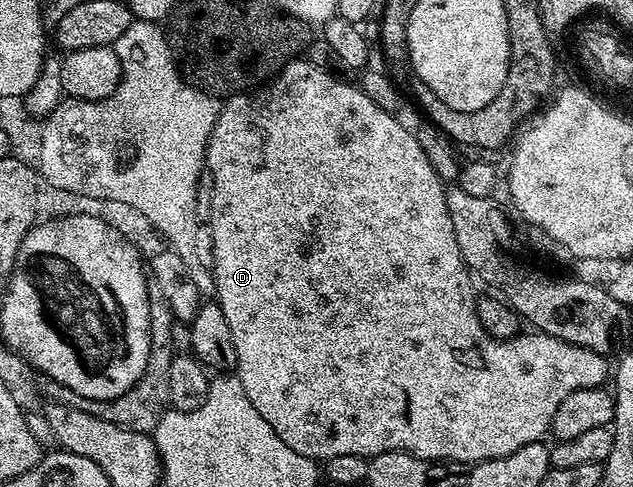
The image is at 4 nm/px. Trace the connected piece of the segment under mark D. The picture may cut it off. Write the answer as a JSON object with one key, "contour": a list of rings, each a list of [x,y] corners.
{"contour":[[[298,58],[281,69],[264,86],[228,97],[221,105],[221,113],[211,130],[211,138],[205,151],[207,176],[208,179],[209,176],[213,179],[213,197],[209,200],[209,232],[213,235],[211,275],[215,285],[215,293],[217,292],[215,302],[223,310],[223,318],[227,318],[227,327],[231,330],[231,342],[235,342],[235,358],[237,359],[235,374],[239,378],[247,398],[251,398],[251,406],[255,406],[255,410],[259,410],[259,414],[263,414],[263,418],[267,418],[267,426],[271,426],[271,430],[275,430],[275,434],[279,434],[279,438],[283,438],[283,442],[287,442],[287,446],[291,446],[291,450],[295,450],[295,454],[303,454],[318,462],[339,458],[339,454],[355,454],[372,458],[384,452],[410,452],[419,458],[454,460],[460,464],[472,466],[491,458],[503,458],[507,454],[515,454],[515,450],[519,450],[523,446],[538,443],[544,437],[541,435],[546,435],[550,431],[552,418],[564,399],[571,392],[577,390],[602,387],[608,374],[610,377],[611,364],[605,360],[607,358],[604,353],[563,342],[562,339],[557,339],[543,331],[525,330],[509,340],[497,340],[491,334],[487,334],[487,330],[483,330],[483,322],[479,322],[479,314],[477,313],[478,297],[473,296],[473,282],[475,283],[475,280],[468,265],[465,264],[462,254],[460,254],[459,245],[455,240],[455,230],[452,229],[451,215],[448,214],[447,198],[445,197],[446,185],[435,174],[435,170],[432,169],[414,133],[409,128],[405,129],[397,121],[399,119],[396,115],[381,110],[356,83],[344,84],[343,81],[336,80],[332,76],[333,74],[332,71],[324,68],[311,66],[308,59]]]}

